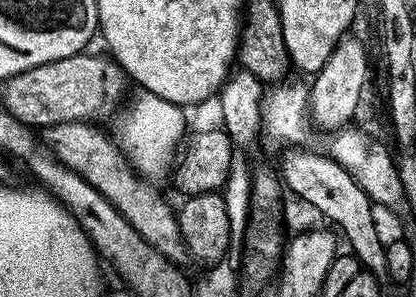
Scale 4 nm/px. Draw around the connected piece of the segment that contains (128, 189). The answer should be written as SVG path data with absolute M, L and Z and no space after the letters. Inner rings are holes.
M84 121L60 123L52 127L52 139L48 139L48 132L43 128L40 141L47 150L54 152L61 164L91 184L152 247L170 260L179 260L178 257L185 254L186 248L173 208L171 211L169 205L162 199L156 199L152 192L138 189L139 178L129 164L122 161L117 146L115 149L98 130L91 127L91 124Z

